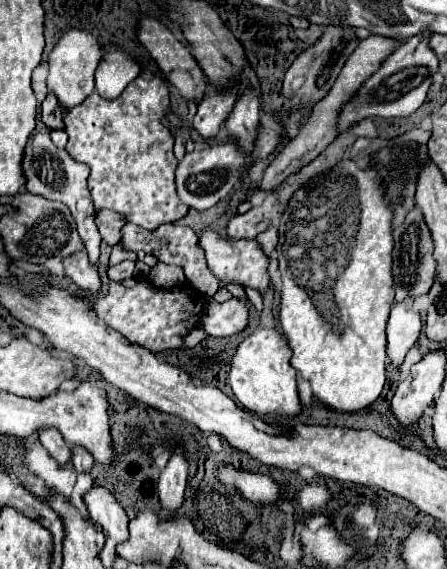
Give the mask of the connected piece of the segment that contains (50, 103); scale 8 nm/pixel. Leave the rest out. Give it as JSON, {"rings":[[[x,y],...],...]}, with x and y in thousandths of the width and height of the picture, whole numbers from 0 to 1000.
{"rings":[[[107,165],[89,186],[94,186],[94,214],[112,228],[134,228],[139,225],[139,190],[130,183],[130,172],[121,165]]]}

